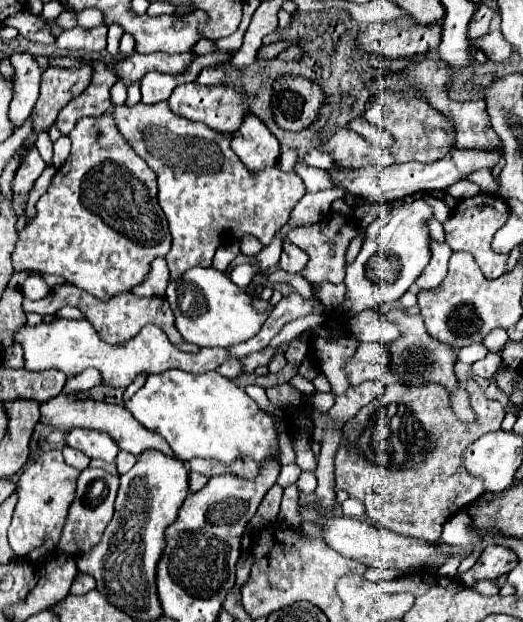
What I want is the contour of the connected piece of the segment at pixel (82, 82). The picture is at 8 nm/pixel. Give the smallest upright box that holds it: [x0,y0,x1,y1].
[25,62,93,146]

